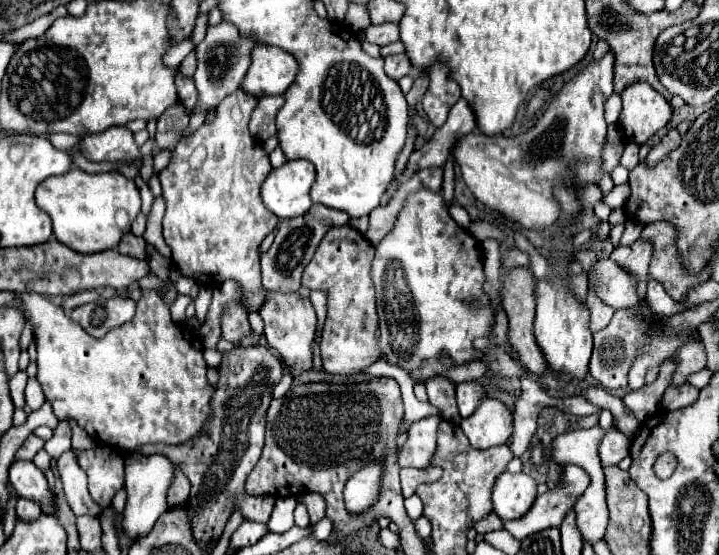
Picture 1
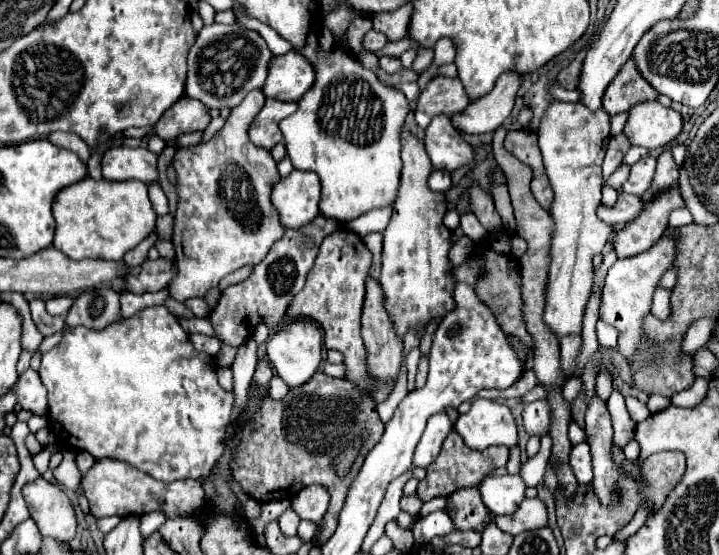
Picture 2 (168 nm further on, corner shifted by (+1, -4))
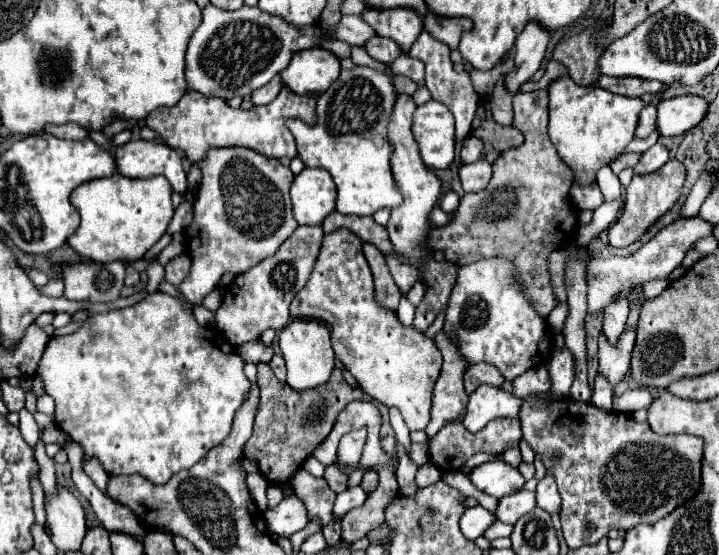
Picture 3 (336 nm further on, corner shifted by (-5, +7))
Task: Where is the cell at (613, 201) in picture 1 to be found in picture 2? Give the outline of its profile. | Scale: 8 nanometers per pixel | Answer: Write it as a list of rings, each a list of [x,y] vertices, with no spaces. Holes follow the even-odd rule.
[[[646,156],[640,162],[636,162],[630,170],[630,178],[622,184],[622,190],[634,196],[642,196],[654,176],[654,166],[656,166],[656,158],[654,156]]]

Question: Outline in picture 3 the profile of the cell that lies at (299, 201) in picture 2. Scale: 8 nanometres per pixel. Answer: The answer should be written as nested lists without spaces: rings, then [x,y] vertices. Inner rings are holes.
[[[306,167],[294,177],[290,195],[298,225],[322,225],[336,207],[336,185],[324,169]]]

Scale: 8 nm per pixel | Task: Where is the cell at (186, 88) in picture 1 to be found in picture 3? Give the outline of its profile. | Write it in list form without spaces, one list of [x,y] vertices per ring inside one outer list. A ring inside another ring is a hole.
[[[282,87],[278,97],[262,107],[232,109],[226,101],[204,97],[196,91],[186,91],[174,107],[158,107],[146,117],[146,127],[156,131],[158,139],[172,149],[178,149],[192,165],[206,159],[208,149],[216,147],[248,147],[264,157],[282,159],[296,157],[296,141],[286,127],[290,117],[304,119],[306,125],[316,125],[316,97],[302,97],[288,87]]]

